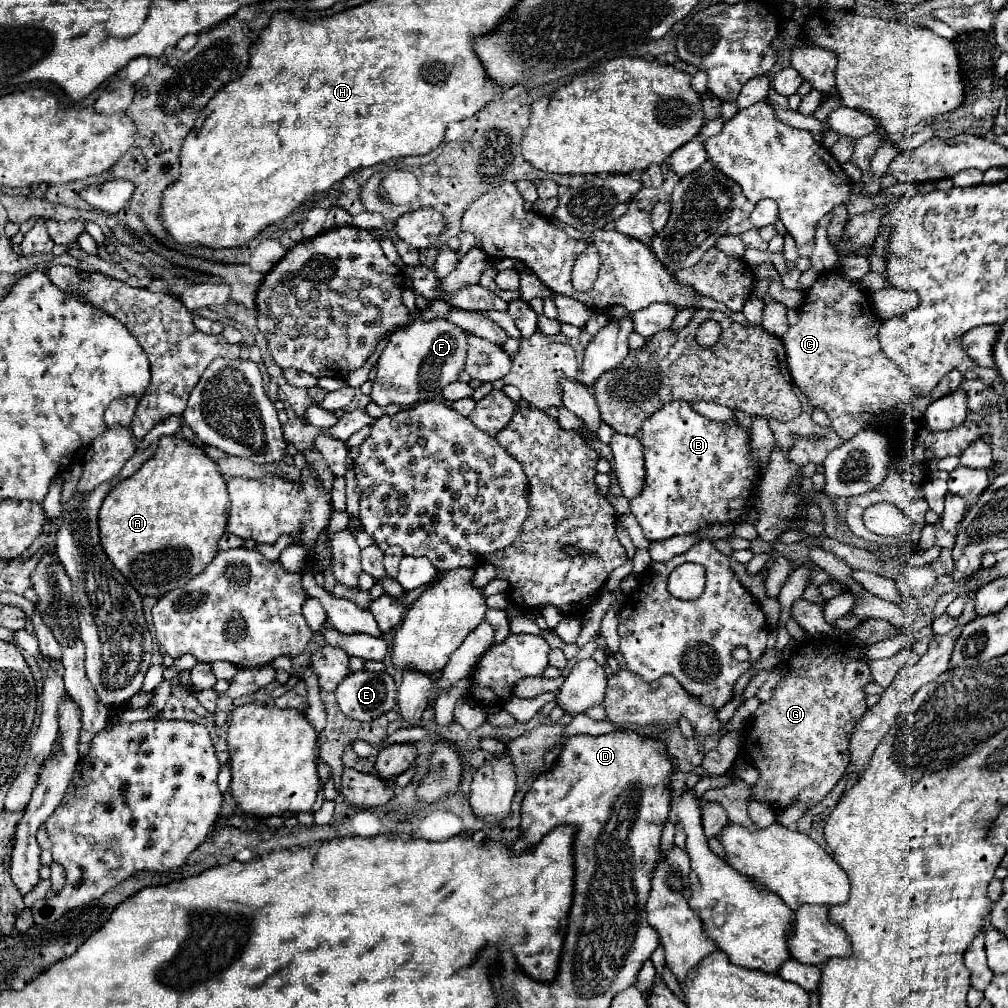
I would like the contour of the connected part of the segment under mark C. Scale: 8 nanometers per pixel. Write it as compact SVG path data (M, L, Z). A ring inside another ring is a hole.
M836 272L822 274L816 284L808 290L806 300L800 308L800 320L796 326L782 336L786 348L786 360L792 374L792 380L808 396L810 404L822 408L832 428L844 438L852 438L864 424L856 422L854 416L860 412L874 414L918 414L922 418L926 406L956 390L962 374L958 370L948 372L936 386L936 390L924 398L908 386L904 372L892 364L878 344L878 328L882 320L872 312L866 292L860 288L860 282L842 280Z

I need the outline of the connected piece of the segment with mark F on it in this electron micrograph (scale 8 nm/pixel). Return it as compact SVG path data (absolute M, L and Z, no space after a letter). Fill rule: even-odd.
M414 320L406 328L396 330L378 358L378 372L370 394L372 402L382 408L388 404L408 408L416 402L434 400L444 386L458 380L464 368L466 346L466 334L448 320Z

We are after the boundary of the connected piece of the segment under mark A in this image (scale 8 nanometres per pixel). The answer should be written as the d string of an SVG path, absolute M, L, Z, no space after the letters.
M164 436L158 442L156 454L130 478L118 482L104 498L98 514L100 544L108 560L126 576L138 594L158 598L182 588L216 556L218 540L226 532L228 508L230 498L216 462L210 460L200 446L188 440L180 436Z

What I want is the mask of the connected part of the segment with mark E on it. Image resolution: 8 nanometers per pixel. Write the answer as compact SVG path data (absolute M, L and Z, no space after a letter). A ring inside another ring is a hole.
M352 672L338 688L340 710L354 720L376 720L396 708L396 684L388 672Z

